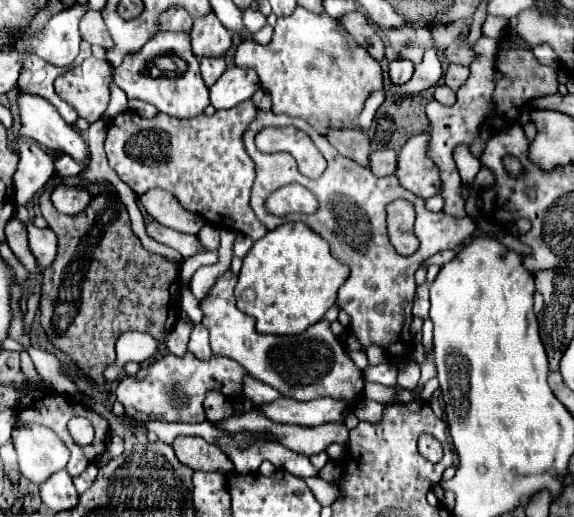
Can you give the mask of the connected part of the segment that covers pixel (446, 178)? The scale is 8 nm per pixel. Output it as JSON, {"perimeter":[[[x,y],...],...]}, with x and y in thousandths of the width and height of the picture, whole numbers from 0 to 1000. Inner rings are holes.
{"perimeter":[[[841,68],[824,87],[824,99],[828,99],[828,114],[821,122],[821,145],[800,168],[796,195],[789,203],[772,203],[754,191],[744,203],[744,230],[751,238],[747,300],[758,311],[758,319],[768,327],[768,346],[772,346],[768,377],[775,385],[772,408],[793,420],[810,420],[810,389],[800,377],[803,342],[789,311],[789,288],[796,280],[817,280],[824,277],[824,269],[831,269],[831,253],[838,253],[838,238],[845,238],[845,222],[852,222],[852,191],[859,191],[859,168],[862,168],[862,145],[866,145],[866,79]]]}

